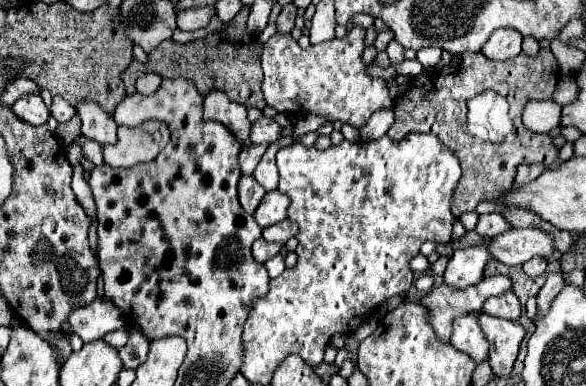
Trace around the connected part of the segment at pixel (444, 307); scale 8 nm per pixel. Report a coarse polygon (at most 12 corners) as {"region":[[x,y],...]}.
{"region":[[488,276],[464,290],[434,286],[422,300],[448,342],[452,320],[480,312],[490,296],[512,290],[508,276]]}

